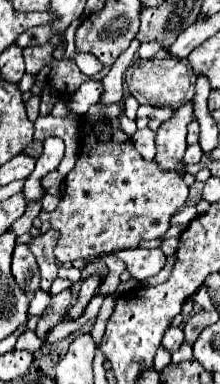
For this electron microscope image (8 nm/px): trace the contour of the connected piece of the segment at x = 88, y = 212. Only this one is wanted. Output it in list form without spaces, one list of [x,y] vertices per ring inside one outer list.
[[[118,103],[110,107],[92,105],[88,109],[88,113],[82,117],[86,121],[82,127],[84,139],[80,147],[80,157],[76,161],[76,167],[66,177],[66,189],[62,193],[60,205],[56,211],[42,210],[39,215],[41,221],[50,221],[52,227],[62,233],[54,249],[54,255],[60,263],[86,259],[90,255],[108,253],[114,249],[138,247],[140,241],[158,239],[170,229],[172,215],[186,205],[188,185],[182,181],[182,175],[178,175],[178,171],[162,171],[154,159],[152,161],[142,159],[142,155],[130,143],[128,135],[120,131],[118,115],[120,115]]]

